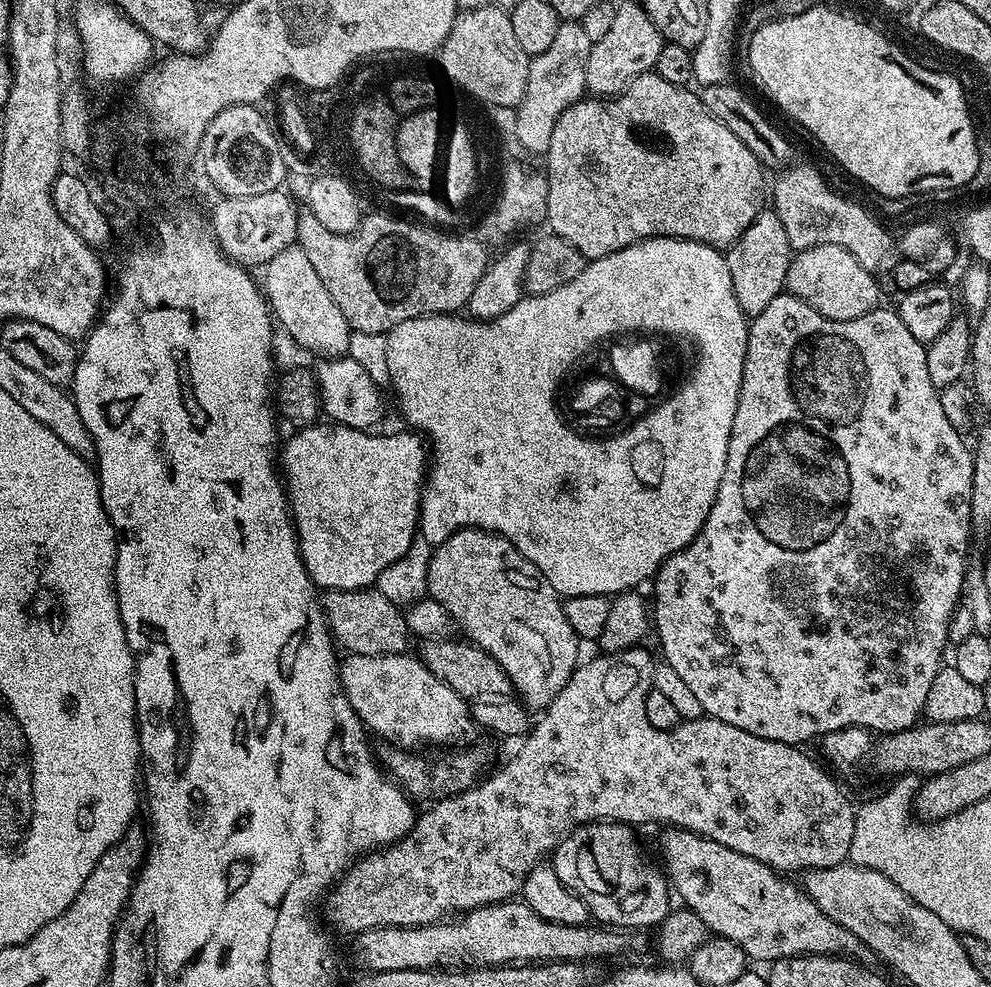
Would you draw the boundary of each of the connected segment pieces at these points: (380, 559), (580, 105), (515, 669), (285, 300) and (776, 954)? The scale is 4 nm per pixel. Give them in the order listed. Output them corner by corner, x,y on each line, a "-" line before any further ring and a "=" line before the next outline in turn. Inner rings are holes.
317,422
310,428
293,431
288,441
283,441
282,451
278,456
278,464
282,469
282,483
292,513
292,522
296,530
296,538
300,541
300,557
308,571
308,577
320,590
334,592
357,592
359,588
371,588
375,585
378,574
388,566
398,562
410,550
413,540
418,536
420,523
420,499
426,483
426,465
430,460
430,452
425,441
415,431
392,432
389,436
371,436
373,433
359,428
348,428
335,422
=
655,70
644,72
638,78
634,78
631,88
627,88
620,95
611,98
583,98
577,101
572,107
562,113
557,120
549,148
546,153
548,159
548,218
546,221
551,235
560,236
570,246
582,253
589,261
597,260
603,256
614,254
623,248
629,248
631,244
639,244
642,240
651,240
654,236
675,236
677,240
696,240
700,244
711,244
714,248
727,249
736,243
744,231
751,226
754,218
762,210
760,204
766,200
766,188
764,192
765,169
760,159
751,152
727,128
721,120
715,120
704,105
699,95
692,93
691,87
683,88
666,82
=
463,528
455,532
450,548
464,556
448,556
445,560
433,559
428,596
449,612
459,631
464,631
464,636
472,644
497,660
498,665
509,676
515,695
529,709
544,710
566,686
566,682
572,678
573,672
581,663
582,641
574,634
570,622
566,622
564,600
560,593
554,590
554,586
550,586
550,582
542,574
542,570
534,566
534,562
530,562
521,552
515,550
484,552
484,544
497,543
497,540
495,532
481,532
478,528
=
292,245
268,262
260,264
252,273
273,319
300,347
323,359
339,359
347,355
351,328
342,310
334,306
333,299
322,285
303,248
=
669,827
664,836
664,856
668,859
666,875
671,887
684,899
683,907
693,912
700,919
709,933
721,940
734,942
748,955
749,961
785,960
791,956
834,956
842,960
850,960
854,964
872,966
878,957
846,926
838,926
814,901
809,899
801,887
791,884
791,879
778,874
777,869
768,864
758,862
749,856
738,854
718,842
708,840
684,828

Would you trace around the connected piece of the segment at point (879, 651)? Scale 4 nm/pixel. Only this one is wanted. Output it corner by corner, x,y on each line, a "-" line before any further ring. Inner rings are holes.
785,290
766,306
759,314
751,317
748,329
748,350
744,359
744,381
740,387
738,410
734,416
734,426
730,436
726,470
722,476
722,482
718,488
716,501
702,526
702,530
688,547
681,552
675,552
670,559
660,567
655,577
656,606
654,602
654,632
660,635
660,648
664,651
663,659
674,666
674,671
690,686
692,699
702,706
704,716
726,722
730,726
738,726
738,730
746,730
746,734
754,734
758,738
766,738
774,742
804,746
807,740
822,738
828,732
837,732
843,728
867,728
872,734
887,734
889,732
901,732
907,728
917,727
924,711
926,694
930,694
930,685
936,675
940,673
944,656
944,647
949,647
950,637
948,627
952,616
956,613
961,603
960,591
964,588
964,567
968,564
968,542
973,539
971,528
971,480
974,478
974,466
972,465
973,449
964,445
965,437
942,414
942,402
940,393
930,382
930,370
926,370
927,347
906,330
906,322
902,322
899,311
892,312
885,306
877,306
873,312
862,314
862,318
853,320
828,320
818,310
814,310
806,302
802,302
797,296

